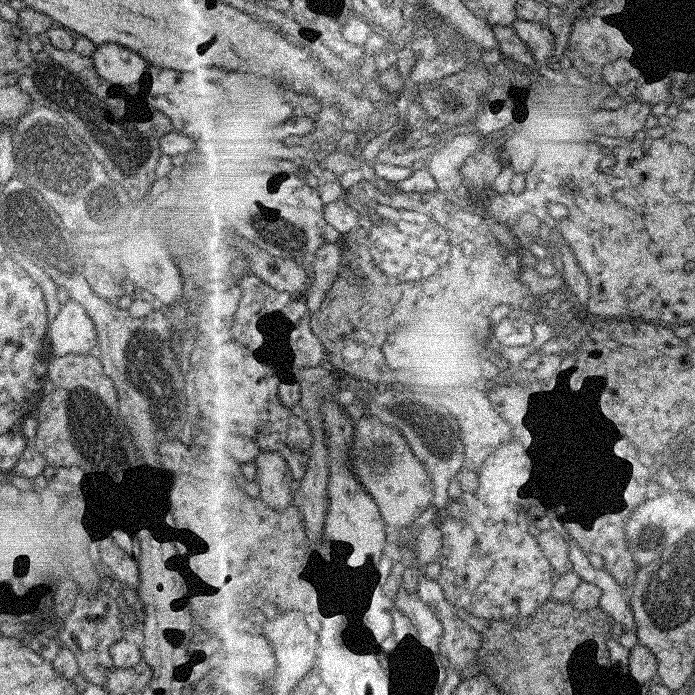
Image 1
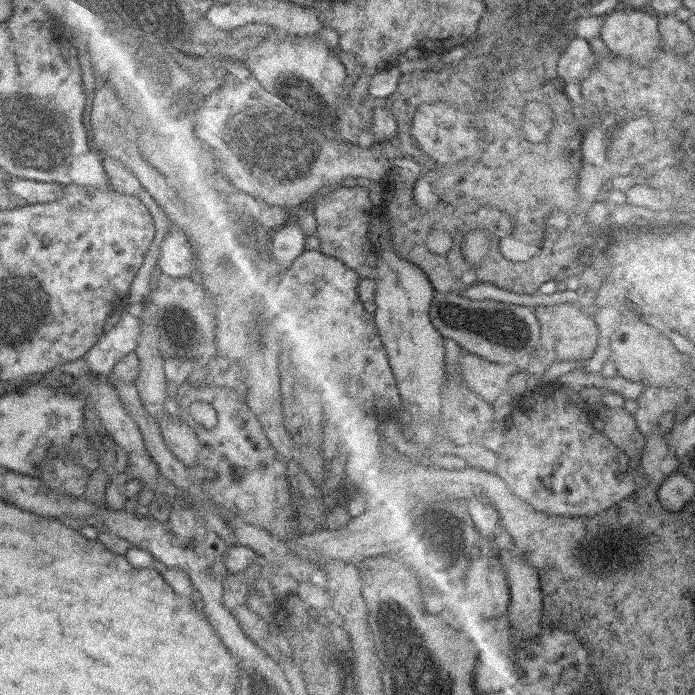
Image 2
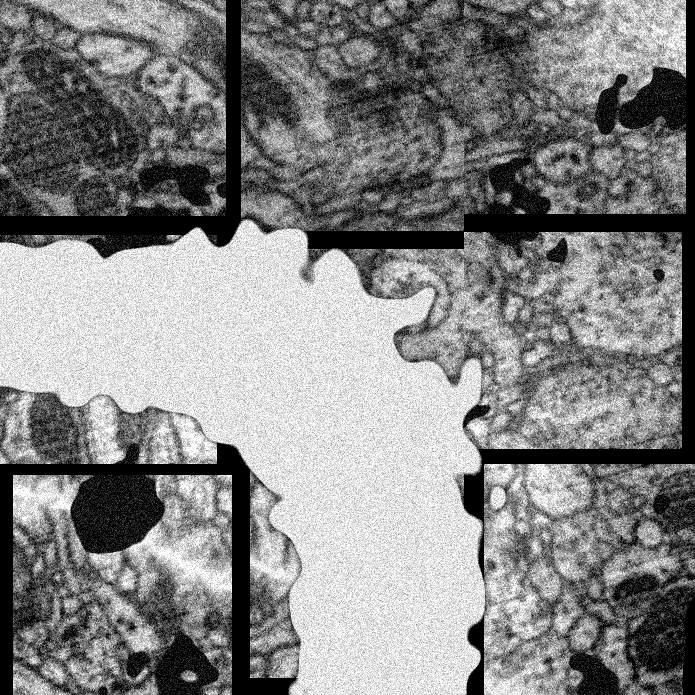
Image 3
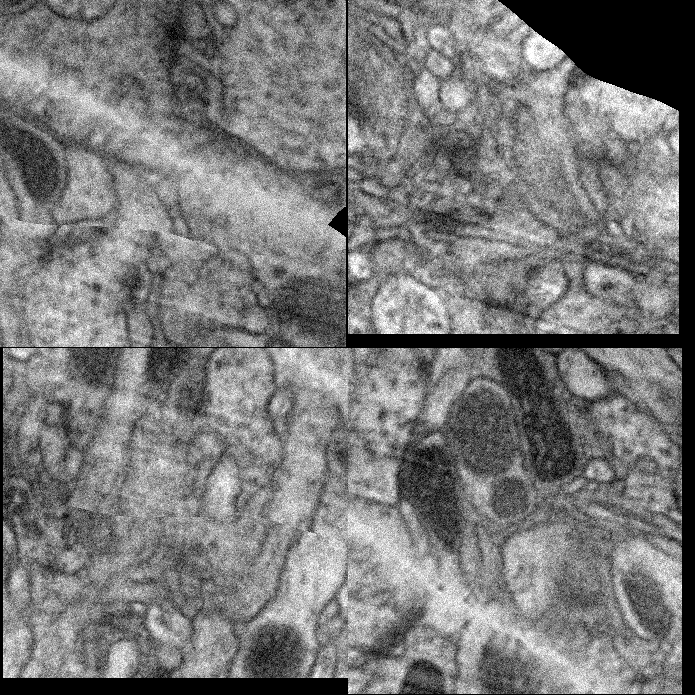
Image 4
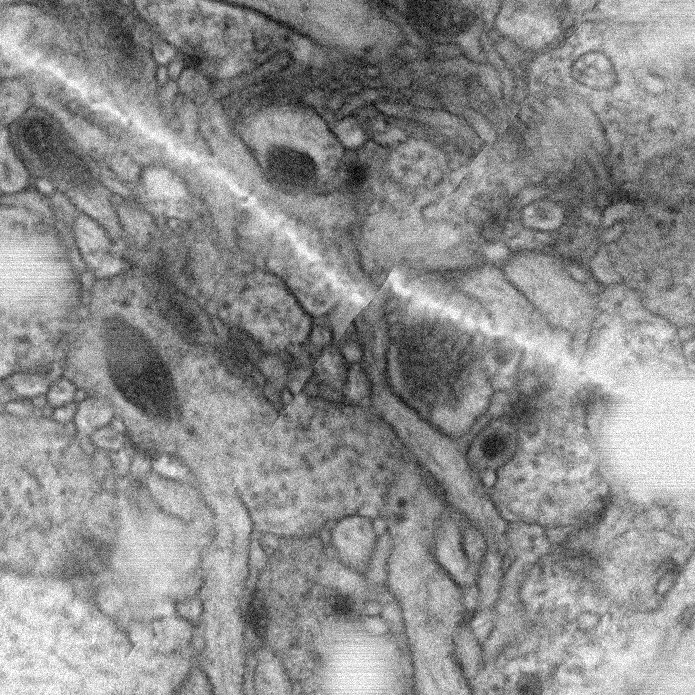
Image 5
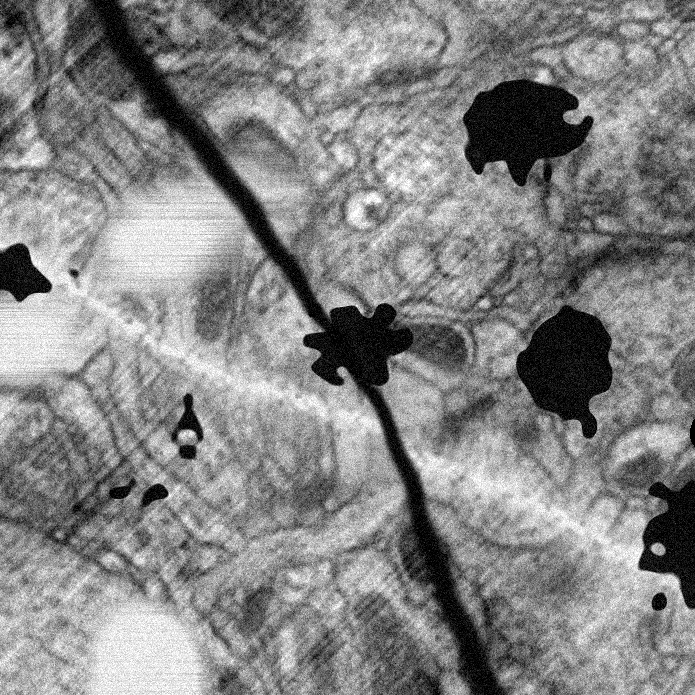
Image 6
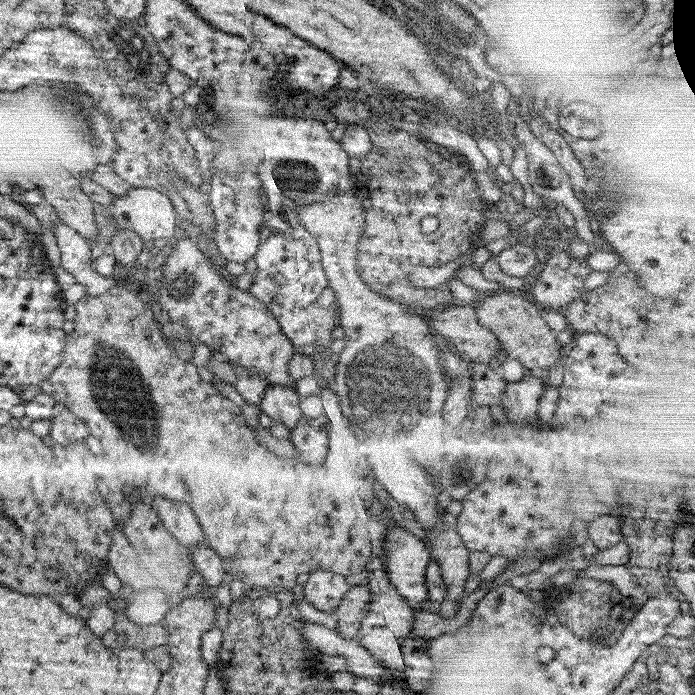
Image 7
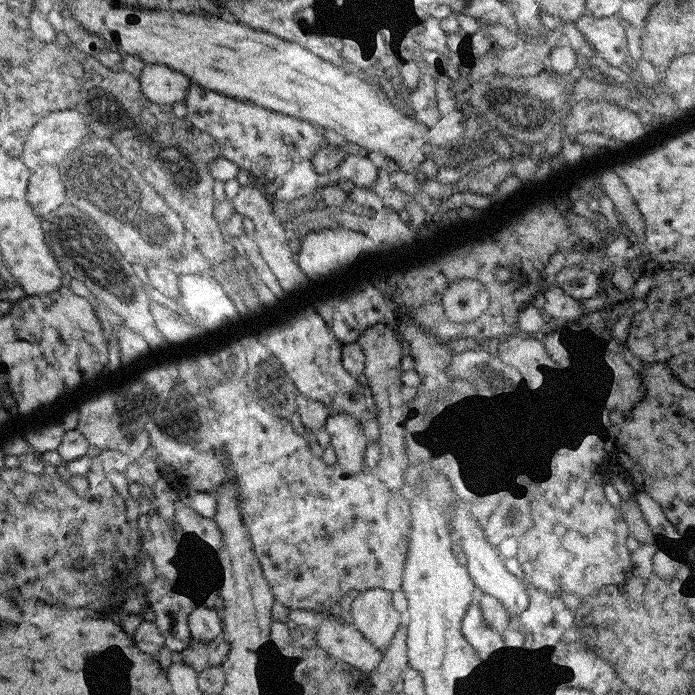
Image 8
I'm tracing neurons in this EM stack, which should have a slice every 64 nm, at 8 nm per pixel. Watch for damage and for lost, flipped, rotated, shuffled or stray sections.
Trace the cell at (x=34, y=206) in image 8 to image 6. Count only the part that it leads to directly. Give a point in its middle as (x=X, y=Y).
(x=51, y=5)

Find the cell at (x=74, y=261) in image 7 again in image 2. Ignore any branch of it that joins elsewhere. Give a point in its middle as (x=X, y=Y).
(x=177, y=259)

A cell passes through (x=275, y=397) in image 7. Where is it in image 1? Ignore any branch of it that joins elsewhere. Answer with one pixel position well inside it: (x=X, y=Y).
(x=275, y=480)

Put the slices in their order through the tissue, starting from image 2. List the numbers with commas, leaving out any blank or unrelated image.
2, 6, 3, 4, 1, 8, 5, 7

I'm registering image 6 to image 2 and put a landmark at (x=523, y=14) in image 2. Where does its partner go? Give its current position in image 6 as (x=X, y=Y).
(x=487, y=44)

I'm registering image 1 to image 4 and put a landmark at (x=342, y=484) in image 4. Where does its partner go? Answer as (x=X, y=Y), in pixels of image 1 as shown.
(x=378, y=434)

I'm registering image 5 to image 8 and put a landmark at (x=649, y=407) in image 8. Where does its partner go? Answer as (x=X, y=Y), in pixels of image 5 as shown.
(x=612, y=333)

